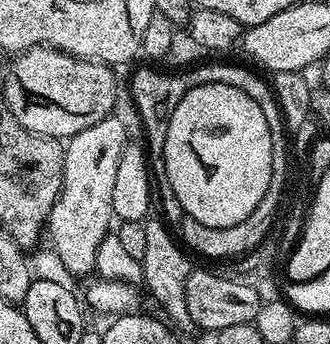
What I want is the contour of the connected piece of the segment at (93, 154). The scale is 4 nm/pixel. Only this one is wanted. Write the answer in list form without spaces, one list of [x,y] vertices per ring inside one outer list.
[[[111,115],[102,122],[94,122],[94,126],[86,126],[86,130],[67,137],[64,144],[64,187],[60,189],[60,197],[56,199],[48,215],[46,236],[48,232],[49,238],[52,239],[52,248],[56,251],[61,266],[76,276],[87,277],[95,269],[98,246],[102,246],[104,237],[109,235],[114,224],[112,215],[114,177],[118,174],[118,158],[122,158],[124,145],[130,140],[123,122],[116,119],[115,115]]]

